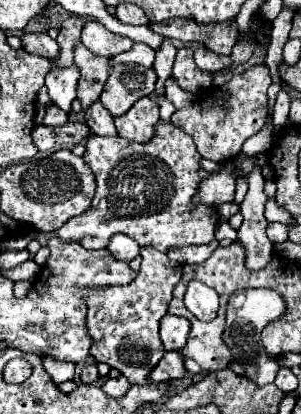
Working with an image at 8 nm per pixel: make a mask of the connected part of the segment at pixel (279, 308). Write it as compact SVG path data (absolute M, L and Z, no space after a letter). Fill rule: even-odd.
M259 288L259 290L241 290L233 294L233 304L231 296L227 304L227 326L223 334L223 342L231 348L231 354L235 360L245 368L245 378L255 382L255 384L271 384L275 380L275 374L279 370L279 364L275 358L269 358L265 354L265 348L261 344L261 330L265 328L267 322L279 318L285 312L285 300L281 294L275 290ZM235 302L241 302L241 306L235 306Z

